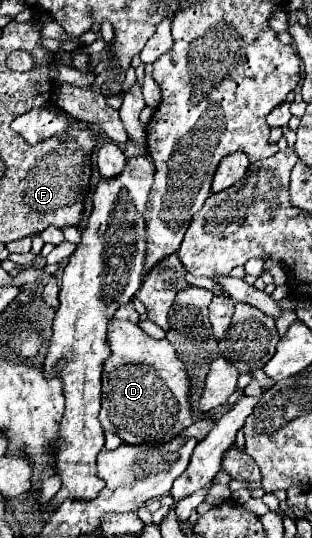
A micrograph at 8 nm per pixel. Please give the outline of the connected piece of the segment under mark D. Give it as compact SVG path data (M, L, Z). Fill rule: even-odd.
M110 319L106 337L112 355L102 369L102 409L104 431L116 433L130 445L154 445L174 439L194 423L186 367L178 361L168 339L154 339L136 323Z

